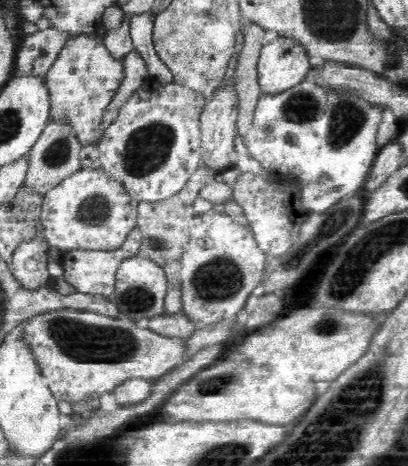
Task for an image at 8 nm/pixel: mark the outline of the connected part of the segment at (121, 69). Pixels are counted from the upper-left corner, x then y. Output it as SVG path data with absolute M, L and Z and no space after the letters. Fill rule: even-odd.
M73 35L66 39L66 45L43 77L51 92L51 120L66 120L74 128L82 145L96 144L104 133L101 119L119 87L126 81L126 68L122 60L112 57L100 37Z

